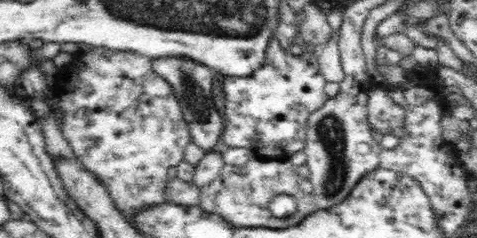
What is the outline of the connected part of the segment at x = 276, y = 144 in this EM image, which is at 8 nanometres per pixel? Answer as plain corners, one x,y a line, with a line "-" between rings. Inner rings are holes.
276,35
269,39
267,57
264,63
247,77
226,77
224,79
224,129
221,135
221,146
223,148
246,148
256,152
262,159
289,159
293,154
305,149
306,123
308,117
320,109
329,97
325,88
327,82
320,74
318,66
318,52
303,53
294,56
287,49
280,46

